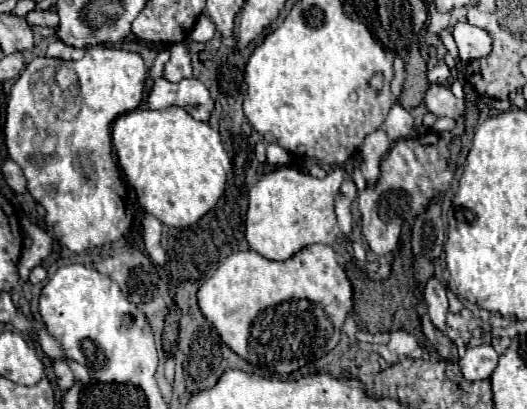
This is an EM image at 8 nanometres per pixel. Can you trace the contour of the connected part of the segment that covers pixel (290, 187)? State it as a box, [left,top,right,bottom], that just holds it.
[245,166,347,260]

